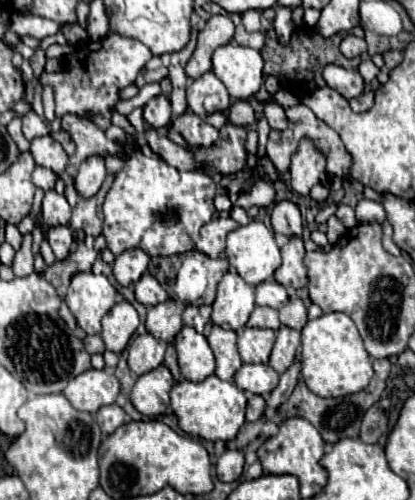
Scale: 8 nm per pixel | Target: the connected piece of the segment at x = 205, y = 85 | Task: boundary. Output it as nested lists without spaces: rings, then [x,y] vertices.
[[[212,71],[194,79],[188,87],[188,107],[206,119],[214,111],[226,111],[230,107],[230,95],[220,79]]]

